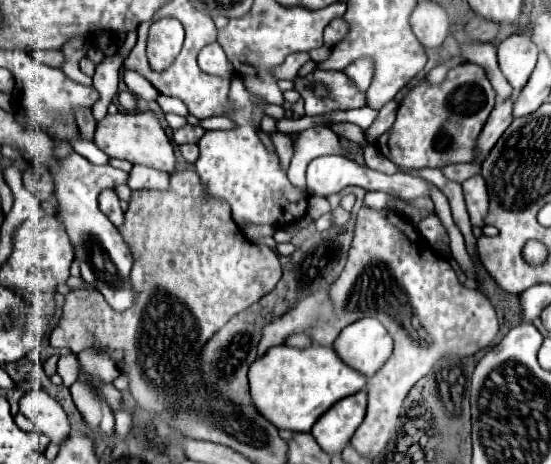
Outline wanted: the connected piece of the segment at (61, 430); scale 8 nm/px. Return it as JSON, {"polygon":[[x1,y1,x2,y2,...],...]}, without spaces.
{"polygon":[[43,388,29,390,19,402,19,412,35,424,39,434,49,436,53,444,61,444,69,438,71,428,67,414,59,406,59,402,53,400]]}

